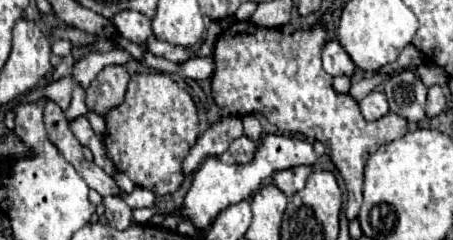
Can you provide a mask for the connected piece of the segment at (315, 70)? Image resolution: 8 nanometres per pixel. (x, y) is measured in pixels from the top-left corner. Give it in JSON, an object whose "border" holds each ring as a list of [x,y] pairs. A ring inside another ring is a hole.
{"border":[[[235,22],[215,44],[215,74],[213,98],[223,108],[225,116],[263,114],[281,132],[303,134],[319,140],[327,148],[327,156],[347,184],[347,220],[355,220],[363,200],[363,168],[367,158],[383,144],[397,140],[407,132],[407,120],[391,114],[377,122],[367,122],[361,116],[359,104],[331,88],[331,76],[323,72],[319,52],[325,44],[325,28],[295,30],[287,36],[275,28],[259,28],[253,22]]]}

